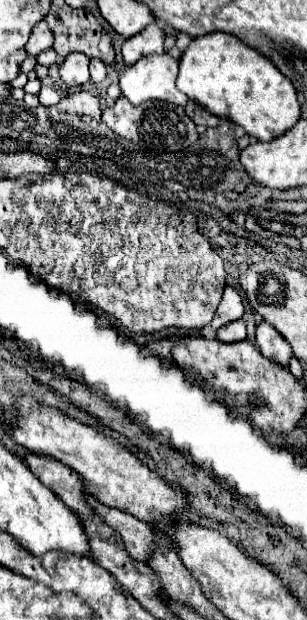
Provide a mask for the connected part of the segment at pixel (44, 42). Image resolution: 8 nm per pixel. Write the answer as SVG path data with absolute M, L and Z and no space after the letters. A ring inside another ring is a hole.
M44 20L38 22L36 28L32 30L32 36L30 36L28 44L26 44L26 54L32 56L32 58L38 56L40 52L44 52L44 50L48 50L52 46L52 40L54 40L54 36L52 36L48 24Z

